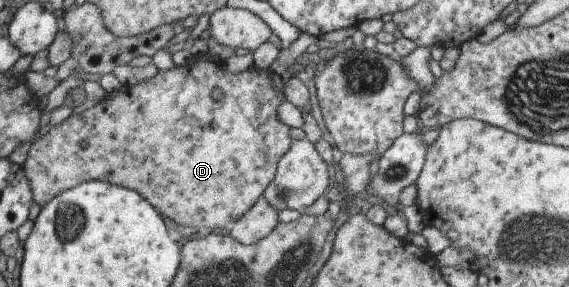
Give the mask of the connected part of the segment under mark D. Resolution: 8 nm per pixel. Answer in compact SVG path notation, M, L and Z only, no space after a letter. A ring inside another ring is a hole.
M205 53L196 54L182 66L177 66L170 70L159 70L153 77L145 79L145 81L140 81L132 86L121 87L119 90L106 95L94 107L50 128L43 137L32 142L29 157L23 165L30 179L35 203L43 207L68 189L91 180L101 180L124 188L129 187L131 191L141 191L141 195L161 215L165 215L176 225L187 225L187 227L195 227L195 229L197 227L203 227L203 229L229 228L262 195L267 184L273 179L277 162L289 149L292 139L287 135L289 128L277 119L277 106L281 100L285 99L282 91L272 84L269 73L249 68L236 75L225 74L218 69L219 65L221 66L221 61L214 56L209 56ZM213 89L220 89L221 91L221 98L217 99L217 101L211 97Z

